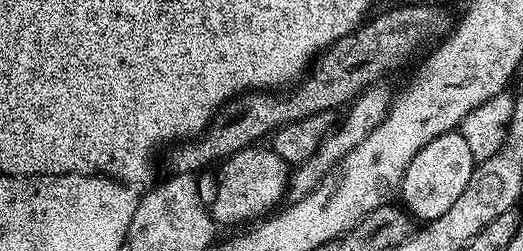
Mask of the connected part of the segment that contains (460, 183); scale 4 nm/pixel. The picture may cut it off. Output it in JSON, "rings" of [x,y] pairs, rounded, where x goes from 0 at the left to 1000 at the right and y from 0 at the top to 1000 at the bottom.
{"rings":[[[878,526],[832,542],[832,558],[824,558],[824,574],[807,590],[793,637],[778,653],[778,685],[763,745],[765,817],[805,892],[847,861],[847,845],[857,845],[862,813],[870,813],[870,797],[885,781],[906,657],[899,578]]]}

